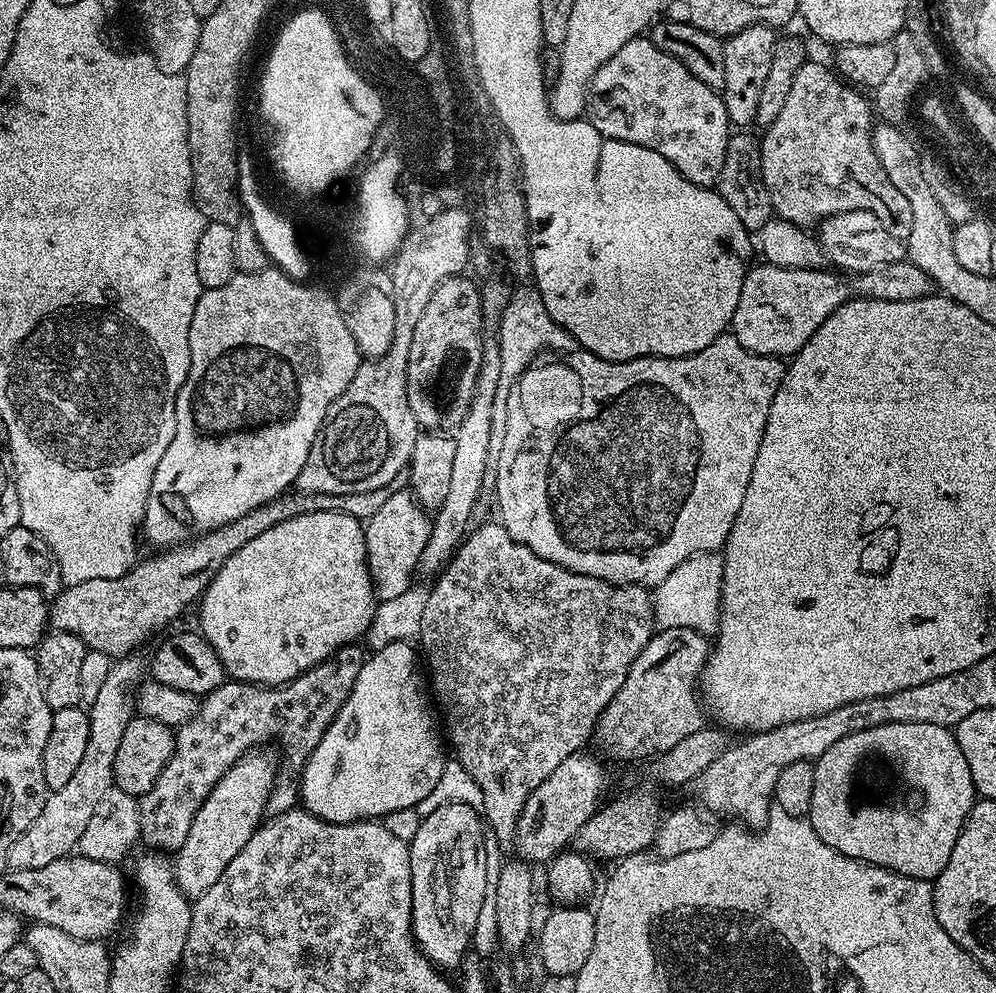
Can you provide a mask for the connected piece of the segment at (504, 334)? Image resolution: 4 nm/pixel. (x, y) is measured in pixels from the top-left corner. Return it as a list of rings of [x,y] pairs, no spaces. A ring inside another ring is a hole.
[[[520,286],[511,293],[508,305],[500,319],[498,335],[500,338],[500,353],[502,354],[502,374],[498,382],[498,394],[494,394],[494,411],[490,418],[490,450],[493,454],[500,451],[502,438],[506,434],[506,402],[512,389],[512,383],[537,359],[536,352],[543,348],[557,348],[557,353],[571,354],[577,351],[578,345],[570,333],[546,310],[540,293],[532,286]],[[528,287],[528,288],[524,288]]]

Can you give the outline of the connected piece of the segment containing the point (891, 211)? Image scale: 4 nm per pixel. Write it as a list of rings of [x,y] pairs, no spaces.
[[[806,62],[794,74],[794,82],[790,85],[790,94],[786,97],[786,103],[782,105],[782,111],[779,112],[778,118],[768,128],[763,129],[762,139],[760,140],[760,157],[762,158],[762,182],[766,182],[766,190],[770,194],[772,211],[781,220],[789,220],[790,223],[797,224],[802,229],[807,229],[808,224],[812,226],[819,225],[820,221],[825,220],[828,216],[833,216],[839,212],[849,212],[850,210],[866,210],[894,234],[894,238],[907,241],[912,232],[912,215],[910,214],[910,202],[906,202],[906,197],[902,195],[902,190],[894,187],[894,182],[886,178],[886,170],[882,170],[882,162],[878,162],[878,154],[874,154],[872,145],[872,130],[874,127],[874,108],[863,91],[857,90],[853,85],[845,82],[831,67],[824,64],[812,64]]]

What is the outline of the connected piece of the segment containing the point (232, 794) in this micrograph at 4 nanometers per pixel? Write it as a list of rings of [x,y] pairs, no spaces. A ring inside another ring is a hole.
[[[253,750],[222,777],[210,790],[206,802],[194,814],[194,822],[190,822],[190,834],[186,834],[186,842],[174,853],[174,871],[176,884],[185,896],[195,898],[206,894],[218,878],[222,878],[222,870],[234,862],[234,857],[246,842],[256,833],[268,812],[268,799],[272,796],[272,787],[276,784],[276,760],[268,750]]]

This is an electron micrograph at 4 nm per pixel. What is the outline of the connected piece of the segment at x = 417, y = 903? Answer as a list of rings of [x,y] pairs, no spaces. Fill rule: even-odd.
[[[447,804],[421,819],[418,832],[410,843],[412,937],[416,939],[421,954],[441,970],[461,967],[484,908],[486,912],[486,901],[490,896],[490,872],[488,876],[488,848],[484,845],[484,832],[486,824],[477,809],[465,804]]]

